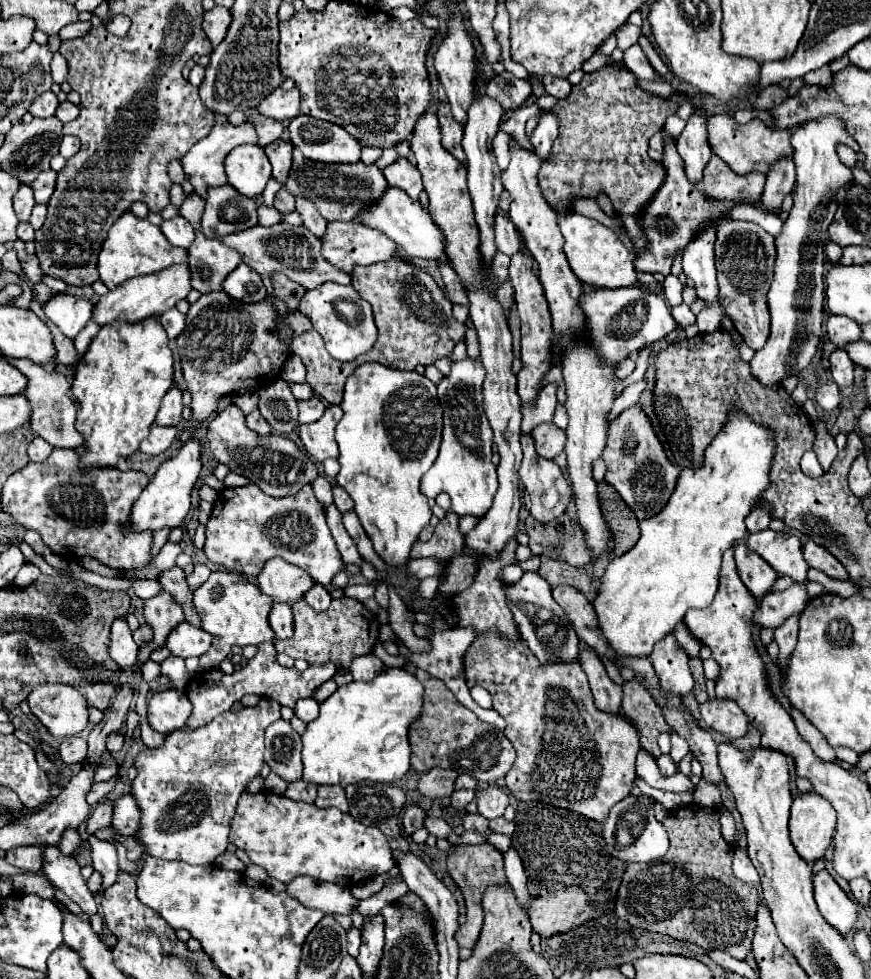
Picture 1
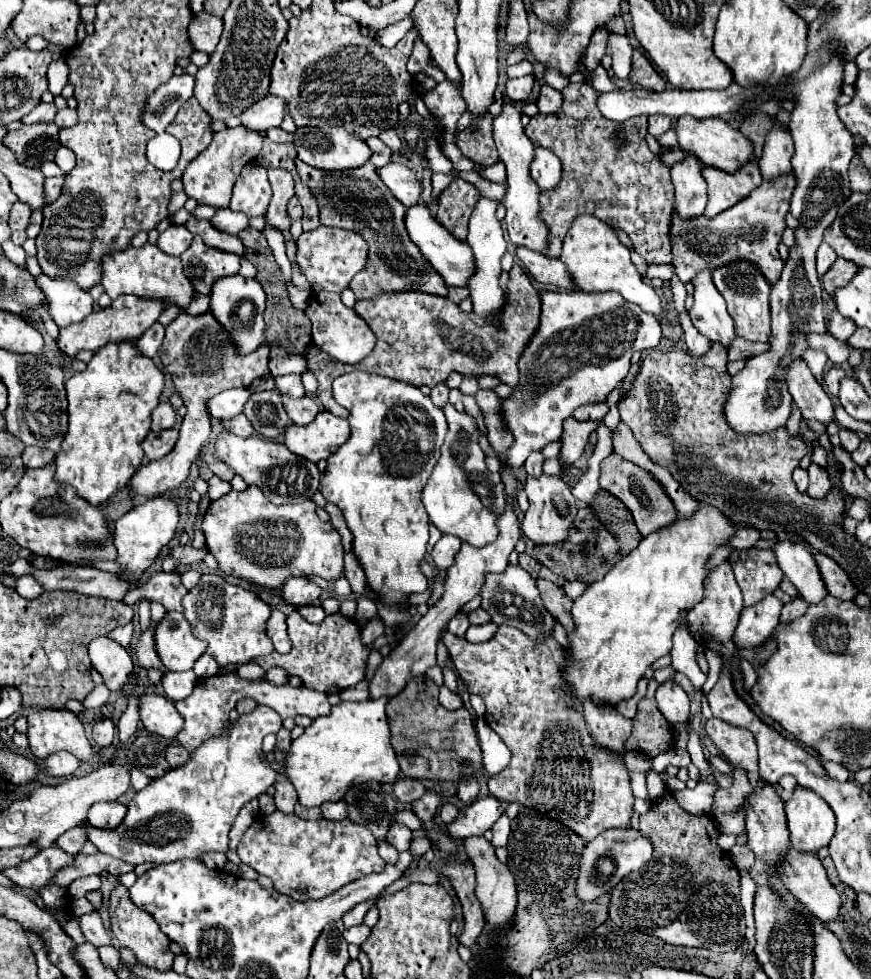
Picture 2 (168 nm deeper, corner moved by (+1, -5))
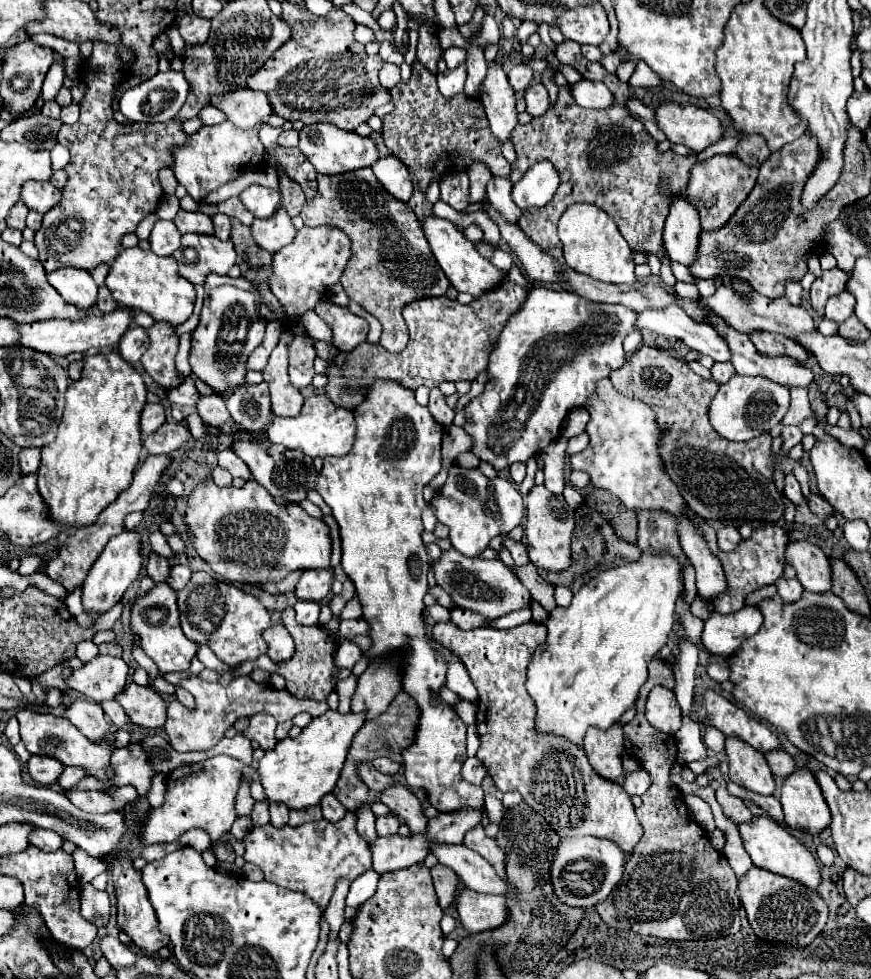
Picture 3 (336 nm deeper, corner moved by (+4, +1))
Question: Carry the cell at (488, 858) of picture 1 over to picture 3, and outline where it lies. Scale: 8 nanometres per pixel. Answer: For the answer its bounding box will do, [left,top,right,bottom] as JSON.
[456,889,506,933]

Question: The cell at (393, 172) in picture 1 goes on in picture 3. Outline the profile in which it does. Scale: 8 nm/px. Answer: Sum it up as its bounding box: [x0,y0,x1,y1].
[372,155,412,203]

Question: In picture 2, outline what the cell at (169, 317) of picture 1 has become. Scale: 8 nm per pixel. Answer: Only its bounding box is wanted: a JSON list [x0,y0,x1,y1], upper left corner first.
[135,323,165,357]

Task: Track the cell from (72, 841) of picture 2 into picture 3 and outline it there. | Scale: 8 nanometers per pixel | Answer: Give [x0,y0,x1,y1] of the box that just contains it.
[30,829,64,851]

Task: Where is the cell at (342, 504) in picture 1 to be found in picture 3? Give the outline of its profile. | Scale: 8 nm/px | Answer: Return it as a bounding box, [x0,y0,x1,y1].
[324,515,342,567]

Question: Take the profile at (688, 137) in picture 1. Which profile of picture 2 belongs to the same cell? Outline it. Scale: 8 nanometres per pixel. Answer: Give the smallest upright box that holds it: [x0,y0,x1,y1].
[671,155,707,219]

